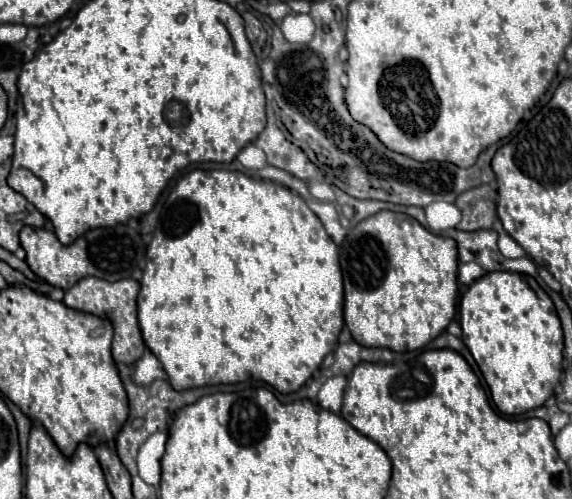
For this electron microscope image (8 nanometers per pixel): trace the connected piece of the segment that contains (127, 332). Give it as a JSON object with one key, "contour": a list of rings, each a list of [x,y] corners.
{"contour":[[[89,276],[89,278],[79,280],[73,288],[69,288],[65,292],[63,304],[69,308],[75,308],[75,310],[81,310],[81,312],[109,320],[113,324],[113,332],[115,332],[113,334],[113,358],[115,358],[115,362],[133,364],[145,352],[145,344],[143,344],[141,330],[137,324],[137,304],[135,304],[137,294],[139,294],[139,282],[133,278],[125,278],[119,282],[107,282],[107,280]]]}

